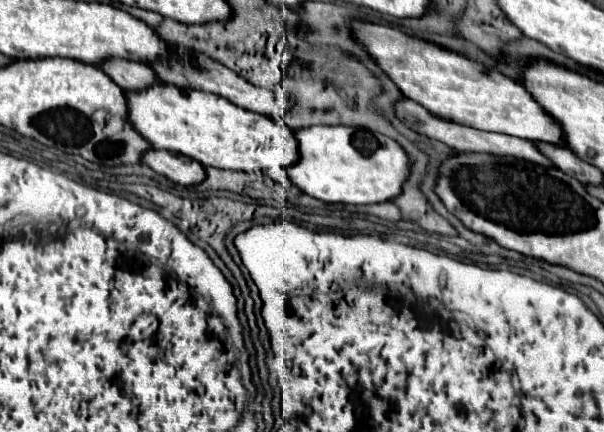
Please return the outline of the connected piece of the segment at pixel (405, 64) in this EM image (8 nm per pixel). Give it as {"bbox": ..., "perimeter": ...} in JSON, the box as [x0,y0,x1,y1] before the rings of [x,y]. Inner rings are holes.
{"bbox":[352,22,566,146],"perimeter":[[[354,22],[352,30],[356,40],[376,58],[378,66],[394,80],[402,94],[422,104],[436,116],[458,120],[458,124],[470,124],[472,128],[486,132],[500,132],[522,140],[566,146],[560,124],[546,114],[546,110],[522,84],[514,82],[502,72],[494,68],[488,70],[470,58],[408,36],[392,26]]]}

